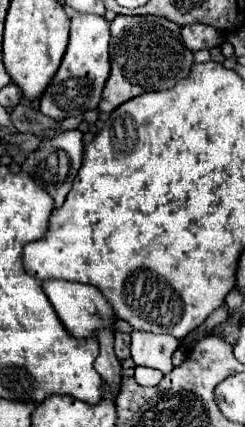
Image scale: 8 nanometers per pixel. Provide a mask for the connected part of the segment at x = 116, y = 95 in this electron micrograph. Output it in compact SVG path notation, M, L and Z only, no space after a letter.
M115 16L111 22L109 54L111 76L99 104L101 112L113 112L139 94L173 88L189 76L193 66L193 52L183 44L181 26L159 16Z

